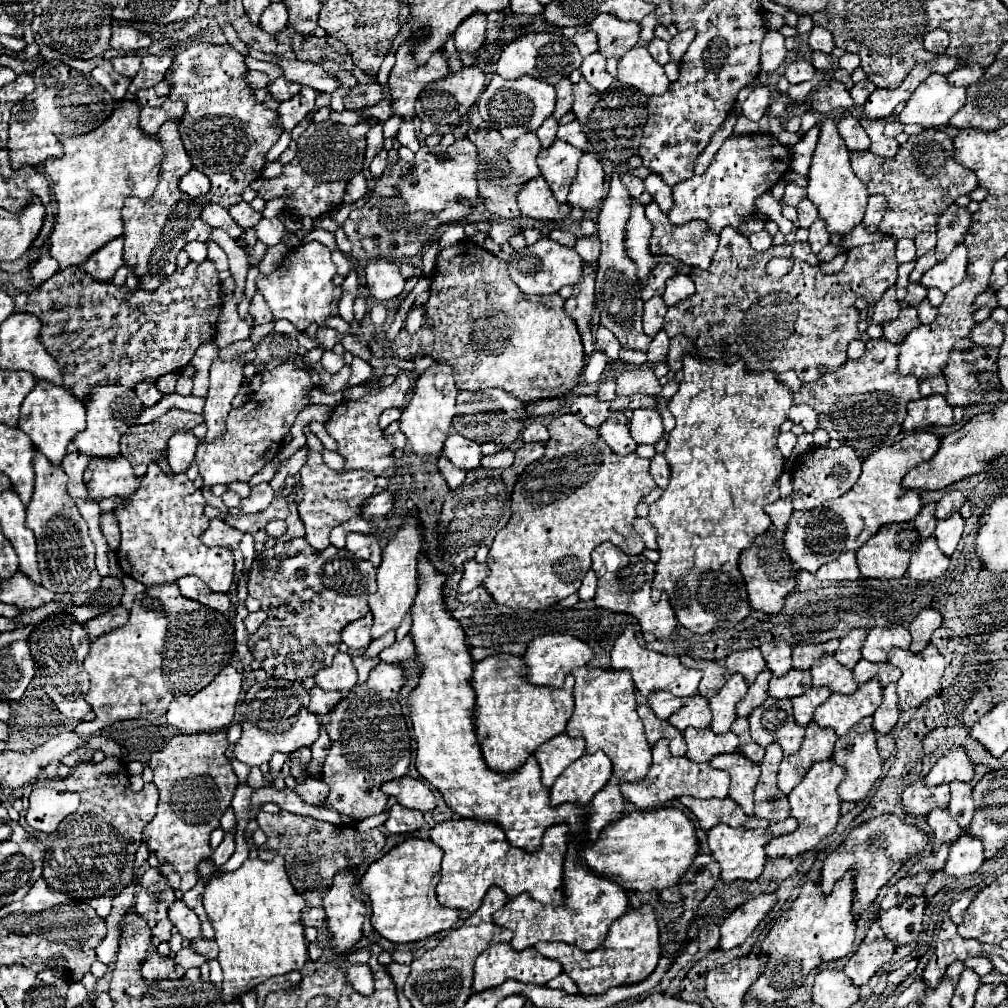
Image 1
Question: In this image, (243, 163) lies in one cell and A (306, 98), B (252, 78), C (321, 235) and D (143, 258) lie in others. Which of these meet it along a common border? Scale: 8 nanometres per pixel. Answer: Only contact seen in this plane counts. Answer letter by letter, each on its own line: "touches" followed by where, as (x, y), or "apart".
A: touches (274, 123)
B: touches (246, 81)
C: apart
D: touches (183, 145)

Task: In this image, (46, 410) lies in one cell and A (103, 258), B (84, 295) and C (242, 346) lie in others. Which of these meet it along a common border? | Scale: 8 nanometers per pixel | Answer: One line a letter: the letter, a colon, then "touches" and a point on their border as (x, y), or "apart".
A: apart
B: touches (73, 394)
C: apart

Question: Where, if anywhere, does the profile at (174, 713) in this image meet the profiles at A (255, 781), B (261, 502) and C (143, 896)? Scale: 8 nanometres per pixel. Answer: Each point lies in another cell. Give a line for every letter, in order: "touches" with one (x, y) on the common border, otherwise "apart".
A: apart
B: apart
C: apart

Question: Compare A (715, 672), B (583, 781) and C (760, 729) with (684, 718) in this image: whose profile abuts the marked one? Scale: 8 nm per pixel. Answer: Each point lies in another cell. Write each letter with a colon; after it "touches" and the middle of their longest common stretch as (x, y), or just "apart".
A: touches (702, 696)
B: apart
C: apart

